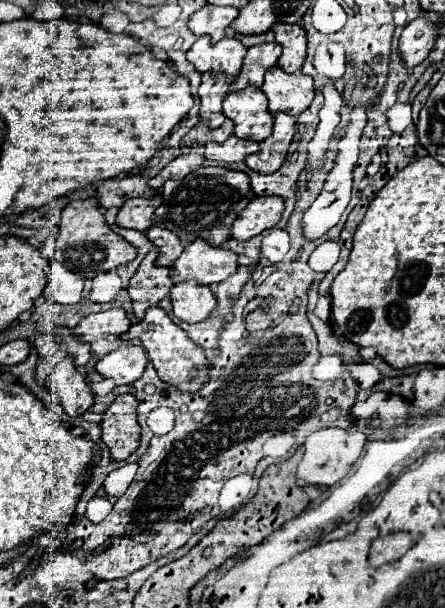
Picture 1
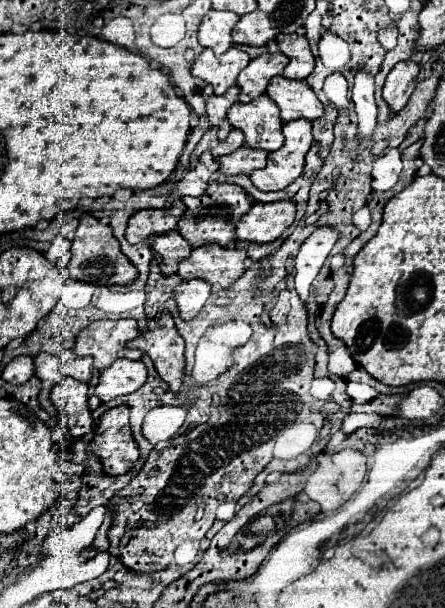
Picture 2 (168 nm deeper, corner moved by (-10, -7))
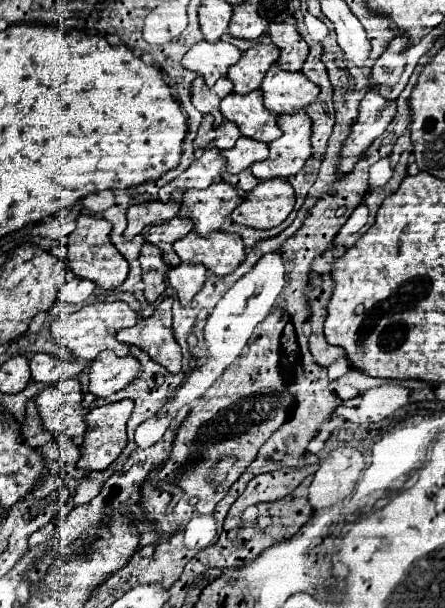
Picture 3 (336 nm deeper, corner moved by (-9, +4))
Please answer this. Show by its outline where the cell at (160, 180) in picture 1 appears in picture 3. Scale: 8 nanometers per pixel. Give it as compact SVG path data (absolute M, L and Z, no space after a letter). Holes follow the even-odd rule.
M217 147L205 149L199 159L195 159L189 169L185 169L177 179L173 179L165 189L161 189L161 201L165 201L173 189L205 189L211 183L221 181L225 159Z

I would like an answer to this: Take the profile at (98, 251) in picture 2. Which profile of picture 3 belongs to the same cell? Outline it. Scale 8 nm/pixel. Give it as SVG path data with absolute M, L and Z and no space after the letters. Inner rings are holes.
M79 215L77 217L77 229L67 237L67 249L69 249L69 265L71 271L81 277L93 281L101 289L115 289L119 287L129 273L129 265L125 257L111 245L109 241L111 223L107 219L99 219L93 215Z

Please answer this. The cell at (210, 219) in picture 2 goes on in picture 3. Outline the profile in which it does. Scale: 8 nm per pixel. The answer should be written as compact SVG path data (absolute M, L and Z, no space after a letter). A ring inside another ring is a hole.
M213 183L203 191L185 191L179 215L195 221L195 233L207 235L209 231L223 229L231 211L243 201L239 191L229 183Z

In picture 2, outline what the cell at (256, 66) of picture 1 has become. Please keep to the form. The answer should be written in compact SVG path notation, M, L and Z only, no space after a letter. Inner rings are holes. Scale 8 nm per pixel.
M274 52L274 54L262 54L254 60L250 60L248 68L240 72L238 76L238 86L242 86L240 92L240 102L250 102L262 94L266 94L268 82L272 76L278 76L288 64L288 56L284 56L282 52Z

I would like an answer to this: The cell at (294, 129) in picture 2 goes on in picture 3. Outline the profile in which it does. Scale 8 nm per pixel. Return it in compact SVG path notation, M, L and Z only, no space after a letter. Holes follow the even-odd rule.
M305 111L279 115L277 125L283 135L269 143L269 157L251 165L251 171L259 181L275 177L287 179L295 175L311 157L311 119Z

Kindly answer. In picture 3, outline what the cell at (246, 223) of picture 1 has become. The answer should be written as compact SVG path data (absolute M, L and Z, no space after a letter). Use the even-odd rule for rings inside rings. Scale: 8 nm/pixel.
M285 179L261 181L231 213L239 225L269 229L287 219L295 205L295 191Z

